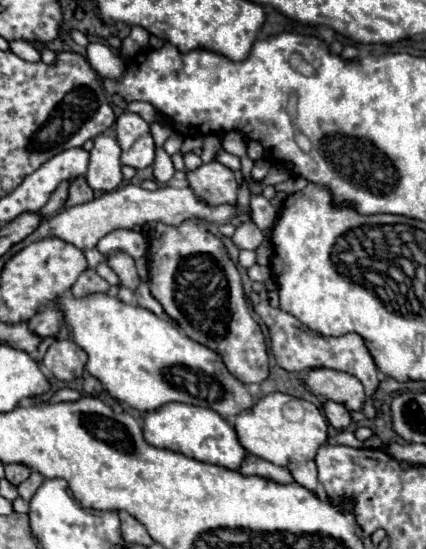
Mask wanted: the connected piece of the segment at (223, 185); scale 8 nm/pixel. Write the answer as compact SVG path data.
M212 160L208 164L202 164L200 168L186 174L188 186L208 206L222 206L230 204L234 206L238 184L234 180L234 172L220 164L218 160Z

